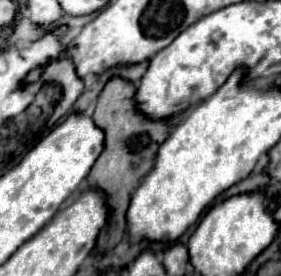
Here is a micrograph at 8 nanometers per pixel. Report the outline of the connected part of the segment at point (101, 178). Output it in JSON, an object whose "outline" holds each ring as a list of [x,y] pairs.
{"outline":[[[112,76],[100,98],[98,106],[94,110],[94,122],[106,132],[106,148],[96,160],[96,164],[90,170],[88,182],[92,188],[100,188],[108,194],[108,204],[112,208],[112,216],[106,228],[102,228],[96,244],[98,254],[108,254],[112,252],[128,232],[126,224],[126,210],[130,206],[130,198],[134,190],[144,182],[146,174],[154,168],[154,158],[158,152],[158,146],[168,138],[170,130],[180,122],[178,116],[170,116],[168,120],[154,120],[142,114],[136,108],[136,84],[122,78],[122,76]]]}

